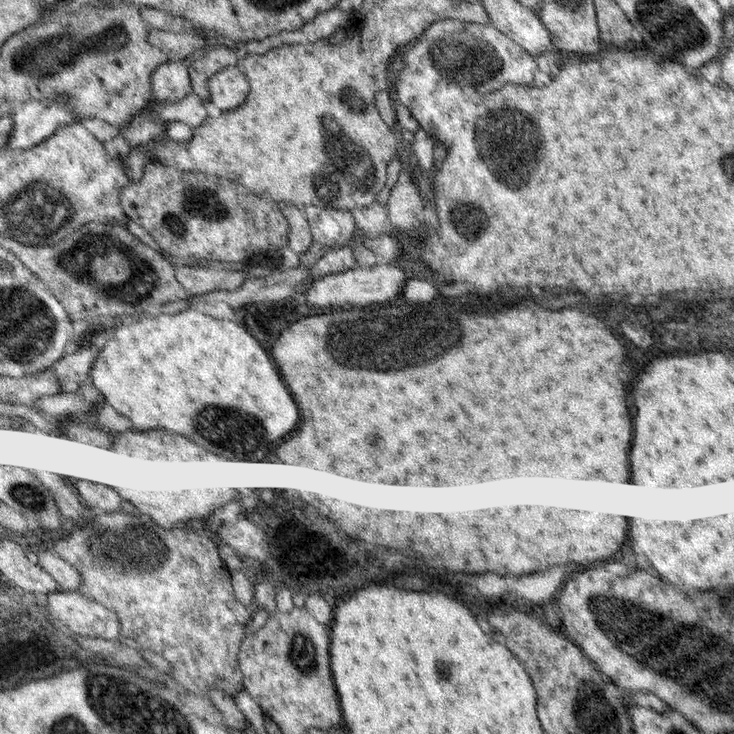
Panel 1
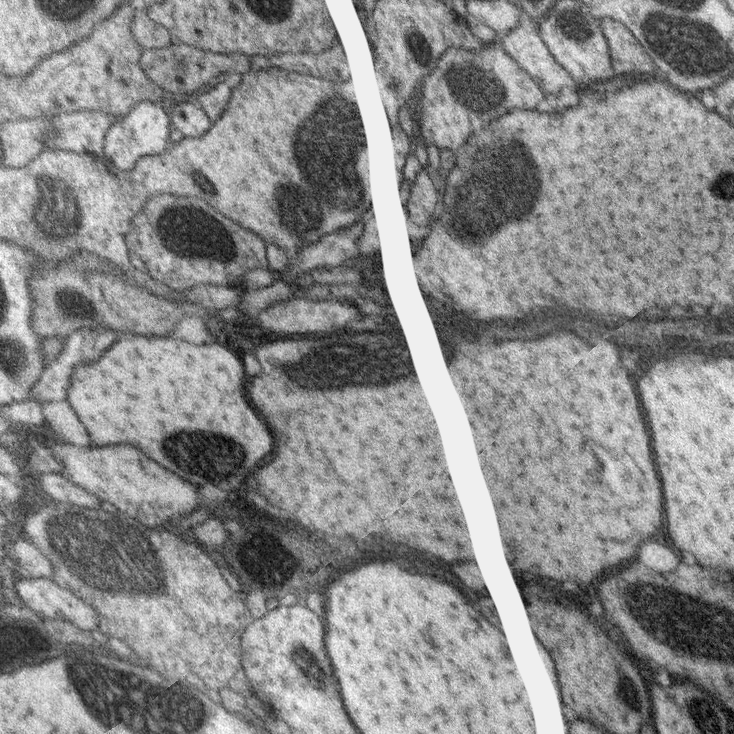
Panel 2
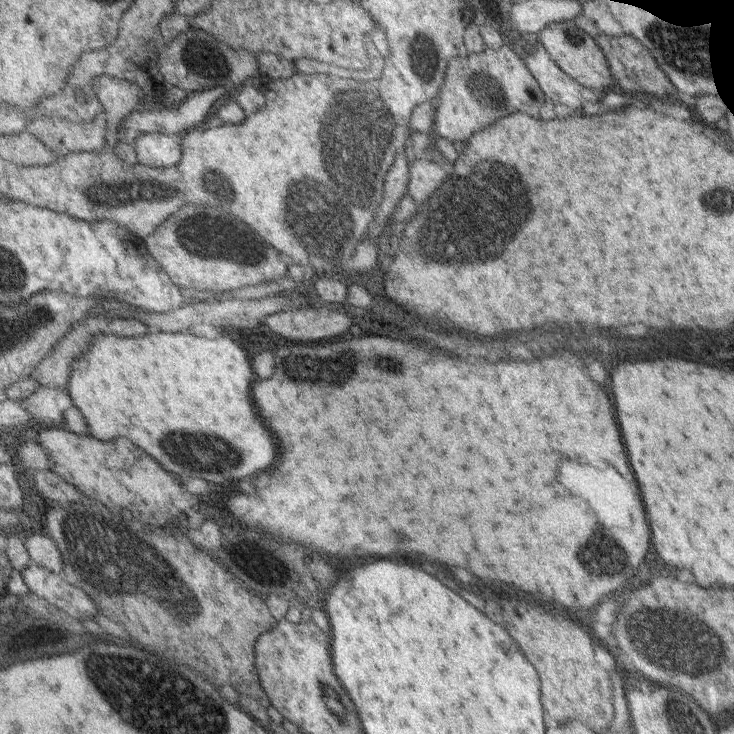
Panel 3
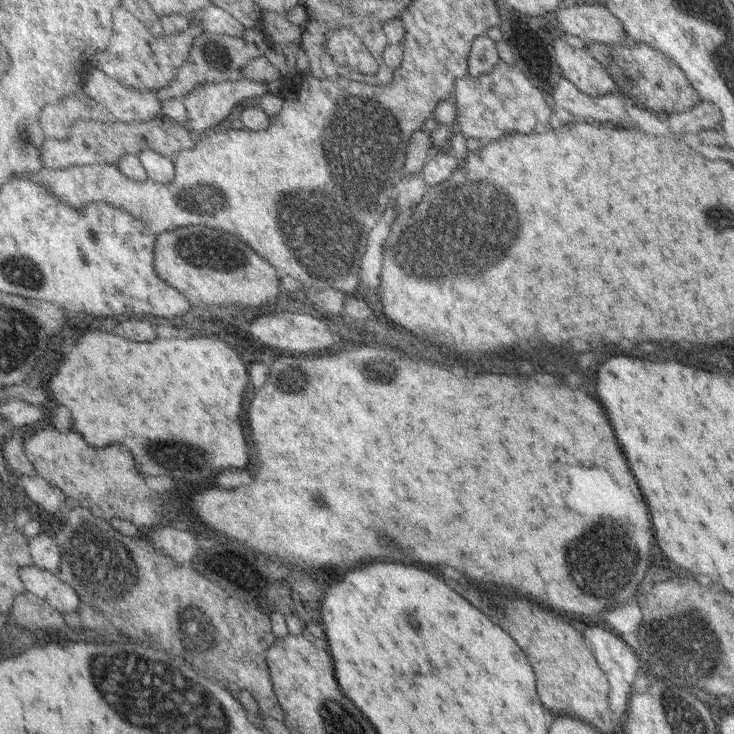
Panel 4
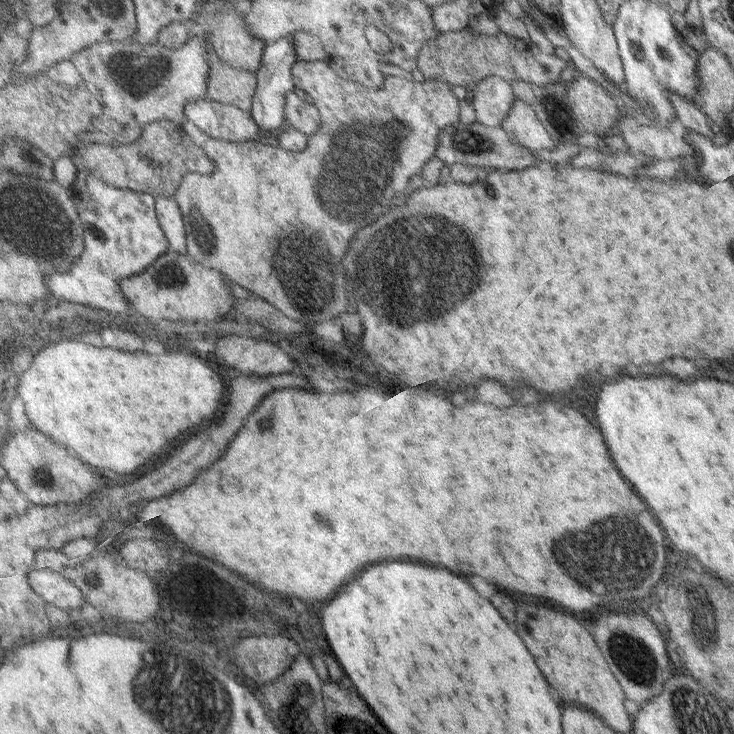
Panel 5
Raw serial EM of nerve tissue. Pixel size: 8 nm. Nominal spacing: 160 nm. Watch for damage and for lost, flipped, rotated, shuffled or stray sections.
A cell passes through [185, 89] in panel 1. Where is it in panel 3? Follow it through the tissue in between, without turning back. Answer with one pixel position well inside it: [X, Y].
[155, 151]

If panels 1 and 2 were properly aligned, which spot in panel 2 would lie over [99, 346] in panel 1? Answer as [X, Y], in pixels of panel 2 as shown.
[85, 367]

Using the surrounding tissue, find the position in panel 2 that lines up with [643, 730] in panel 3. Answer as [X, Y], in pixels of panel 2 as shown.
[665, 721]

